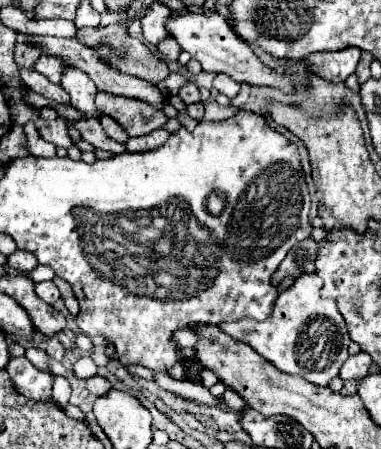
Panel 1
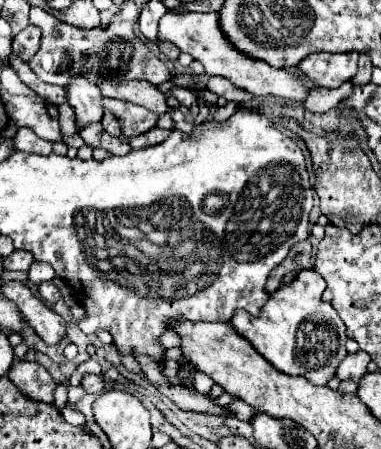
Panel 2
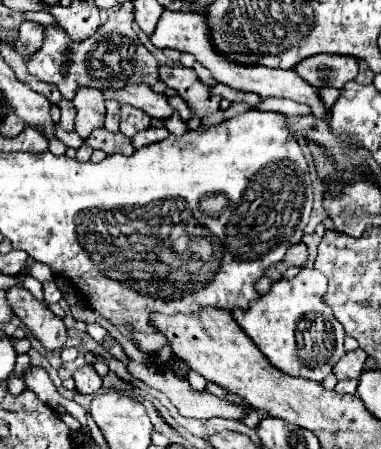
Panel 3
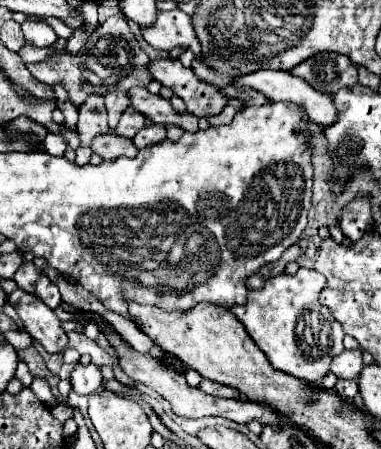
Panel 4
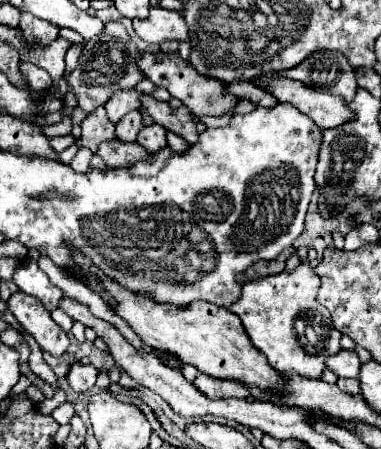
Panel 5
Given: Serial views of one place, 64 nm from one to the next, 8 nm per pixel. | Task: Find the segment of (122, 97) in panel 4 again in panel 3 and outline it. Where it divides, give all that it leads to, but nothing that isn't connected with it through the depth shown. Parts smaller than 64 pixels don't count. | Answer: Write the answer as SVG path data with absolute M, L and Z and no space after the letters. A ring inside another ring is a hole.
M108 100L108 122L112 124L112 132L118 132L118 120L120 120L120 102L118 100Z

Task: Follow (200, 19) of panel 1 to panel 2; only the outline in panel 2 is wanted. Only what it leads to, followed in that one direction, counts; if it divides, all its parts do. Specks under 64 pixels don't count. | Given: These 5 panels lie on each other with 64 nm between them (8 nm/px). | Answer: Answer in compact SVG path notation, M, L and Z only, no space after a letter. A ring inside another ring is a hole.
M166 12L160 18L160 26L158 26L158 42L170 42L174 44L180 52L188 52L190 56L194 56L194 60L202 62L206 68L208 76L224 76L226 80L230 80L236 88L252 92L254 96L282 96L282 98L290 98L290 100L306 100L308 98L308 90L304 86L304 82L288 72L288 70L280 70L280 68L272 68L260 60L254 60L250 56L244 56L242 52L238 52L222 34L220 26L218 26L218 14L210 12L210 14L198 14L198 12Z

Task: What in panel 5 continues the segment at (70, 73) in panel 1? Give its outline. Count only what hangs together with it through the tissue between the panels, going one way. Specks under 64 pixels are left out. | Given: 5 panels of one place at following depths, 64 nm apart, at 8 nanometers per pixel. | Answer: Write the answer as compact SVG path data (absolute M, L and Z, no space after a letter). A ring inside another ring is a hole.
M98 108L96 112L88 114L88 118L82 122L82 136L78 138L78 146L86 146L96 154L96 148L104 142L104 140L116 140L116 132L114 132L114 124L108 120L106 110Z

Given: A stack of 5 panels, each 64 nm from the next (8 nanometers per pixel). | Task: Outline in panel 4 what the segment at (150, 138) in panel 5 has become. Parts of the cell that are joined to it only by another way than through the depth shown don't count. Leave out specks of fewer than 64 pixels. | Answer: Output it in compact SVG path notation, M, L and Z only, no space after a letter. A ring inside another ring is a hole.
M150 124L150 126L144 126L134 136L134 144L138 148L146 148L146 146L152 146L152 144L160 144L164 138L166 138L166 128L160 126L160 124Z

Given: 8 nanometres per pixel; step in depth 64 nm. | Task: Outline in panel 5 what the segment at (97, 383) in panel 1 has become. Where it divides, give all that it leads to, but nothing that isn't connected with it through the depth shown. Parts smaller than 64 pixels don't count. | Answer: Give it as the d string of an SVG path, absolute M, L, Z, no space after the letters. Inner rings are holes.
M72 364L66 380L76 392L88 392L96 384L96 368L92 364Z

